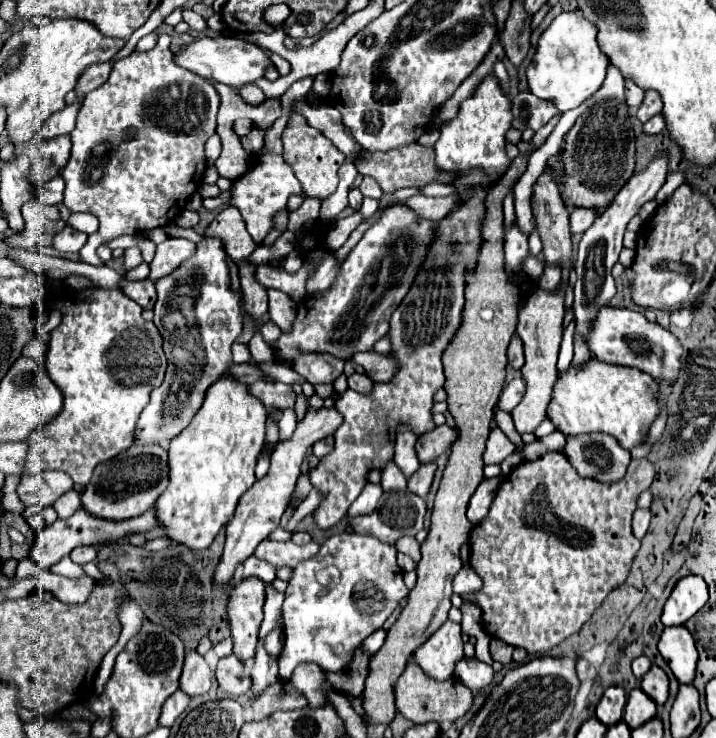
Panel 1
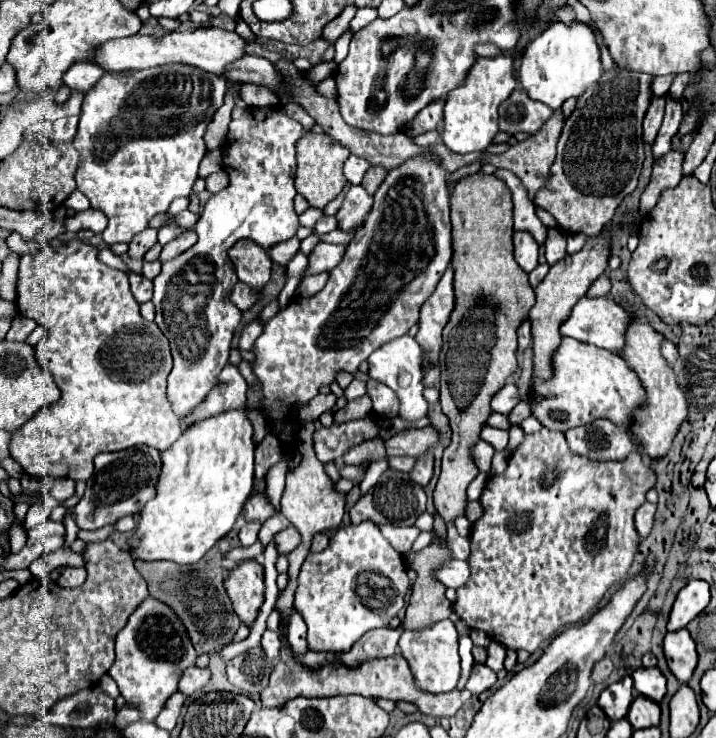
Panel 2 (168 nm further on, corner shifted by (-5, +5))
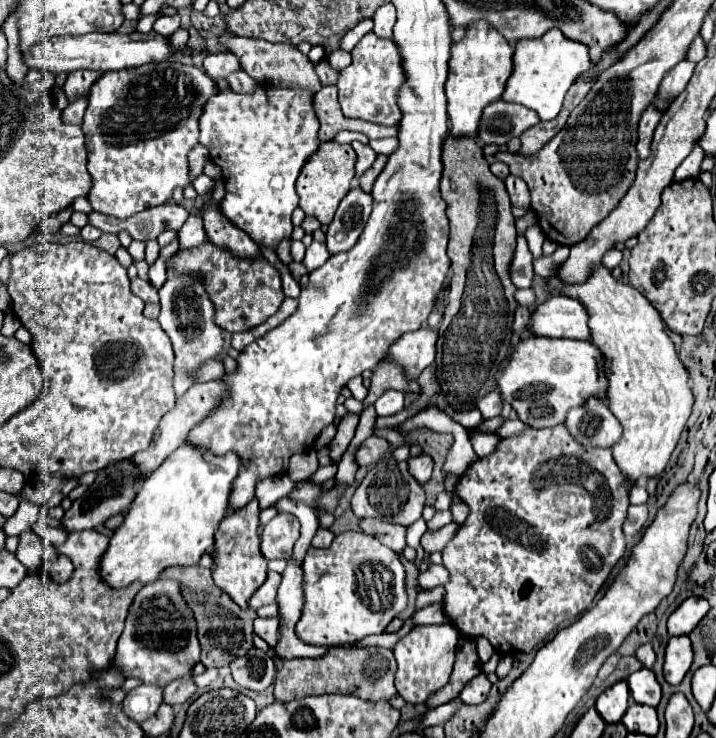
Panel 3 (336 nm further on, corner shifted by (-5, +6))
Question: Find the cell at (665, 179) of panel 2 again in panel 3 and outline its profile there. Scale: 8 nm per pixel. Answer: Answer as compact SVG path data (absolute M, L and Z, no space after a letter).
M651 103L649 109L643 111L641 121L639 121L639 143L637 143L637 151L639 151L639 159L649 157L651 153L651 145L653 145L653 133L661 121L663 113Z

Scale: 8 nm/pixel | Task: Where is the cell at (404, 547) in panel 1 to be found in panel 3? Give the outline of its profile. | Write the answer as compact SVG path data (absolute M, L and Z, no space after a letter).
M363 519L359 523L359 527L365 531L365 533L371 533L375 535L383 545L387 545L389 549L393 549L395 553L401 553L405 549L405 535L407 535L407 529L401 527L401 525L393 525L393 523L387 523L387 521L381 521L381 519Z

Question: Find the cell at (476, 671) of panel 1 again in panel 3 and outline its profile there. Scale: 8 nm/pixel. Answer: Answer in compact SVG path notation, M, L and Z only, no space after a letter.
M479 673L477 677L473 677L461 691L461 701L467 703L467 705L477 705L477 703L483 703L489 695L489 689L491 689L491 681L487 679L485 673Z

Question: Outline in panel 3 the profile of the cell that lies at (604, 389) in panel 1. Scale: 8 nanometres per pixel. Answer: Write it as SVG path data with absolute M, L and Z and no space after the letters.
M531 337L521 339L509 365L497 379L503 401L511 403L529 427L555 427L565 423L569 409L585 405L591 397L607 401L607 367L603 353L591 341Z

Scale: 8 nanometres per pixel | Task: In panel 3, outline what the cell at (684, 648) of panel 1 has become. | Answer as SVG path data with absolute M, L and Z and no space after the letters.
M687 635L671 637L667 651L665 651L665 665L663 665L663 675L665 675L667 683L679 685L683 681L685 673L689 671L691 663L693 663L691 639Z

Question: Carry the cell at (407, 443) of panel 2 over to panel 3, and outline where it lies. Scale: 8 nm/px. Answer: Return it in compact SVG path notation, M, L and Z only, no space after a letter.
M369 437L357 451L357 463L363 467L363 465L373 465L377 463L379 459L385 457L385 453L391 451L391 443L383 437Z

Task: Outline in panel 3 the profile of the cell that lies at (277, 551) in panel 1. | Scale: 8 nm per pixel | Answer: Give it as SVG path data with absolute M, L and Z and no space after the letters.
M319 527L319 531L315 533L315 537L313 537L313 547L329 547L331 545L331 541L333 541L333 533L329 531L329 529L323 529L323 527Z

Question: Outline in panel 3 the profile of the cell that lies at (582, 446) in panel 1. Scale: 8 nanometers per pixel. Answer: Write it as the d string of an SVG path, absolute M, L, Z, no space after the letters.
M591 399L583 407L571 409L565 425L583 447L613 447L623 433L621 423L613 417L607 403L599 399Z

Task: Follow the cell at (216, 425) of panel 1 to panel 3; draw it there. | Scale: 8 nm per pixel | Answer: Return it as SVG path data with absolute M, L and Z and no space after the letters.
M183 445L171 453L165 463L161 463L141 485L135 501L131 503L125 521L115 529L109 549L101 559L101 577L111 587L127 587L133 581L151 583L159 577L165 567L173 565L197 565L201 555L213 547L215 531L229 511L229 497L233 491L233 481L241 469L241 459L237 453L215 455L209 449L197 445Z

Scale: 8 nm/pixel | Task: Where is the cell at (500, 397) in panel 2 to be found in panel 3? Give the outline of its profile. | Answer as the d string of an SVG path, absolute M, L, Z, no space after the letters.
M497 389L491 391L487 397L483 397L483 399L477 403L477 409L481 411L481 415L483 415L485 419L491 419L491 417L501 415L501 409L503 409L501 393L499 393Z

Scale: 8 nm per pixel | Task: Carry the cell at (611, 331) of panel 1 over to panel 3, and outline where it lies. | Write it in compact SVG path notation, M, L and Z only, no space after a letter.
M567 295L547 299L531 317L529 329L541 337L589 339L589 313L581 301Z

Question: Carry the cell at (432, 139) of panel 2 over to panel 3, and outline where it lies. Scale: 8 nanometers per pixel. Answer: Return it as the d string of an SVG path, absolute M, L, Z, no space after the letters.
M393 137L393 139L377 139L377 141L369 141L369 145L375 149L375 153L391 155L397 149L399 141L397 141L397 137Z

